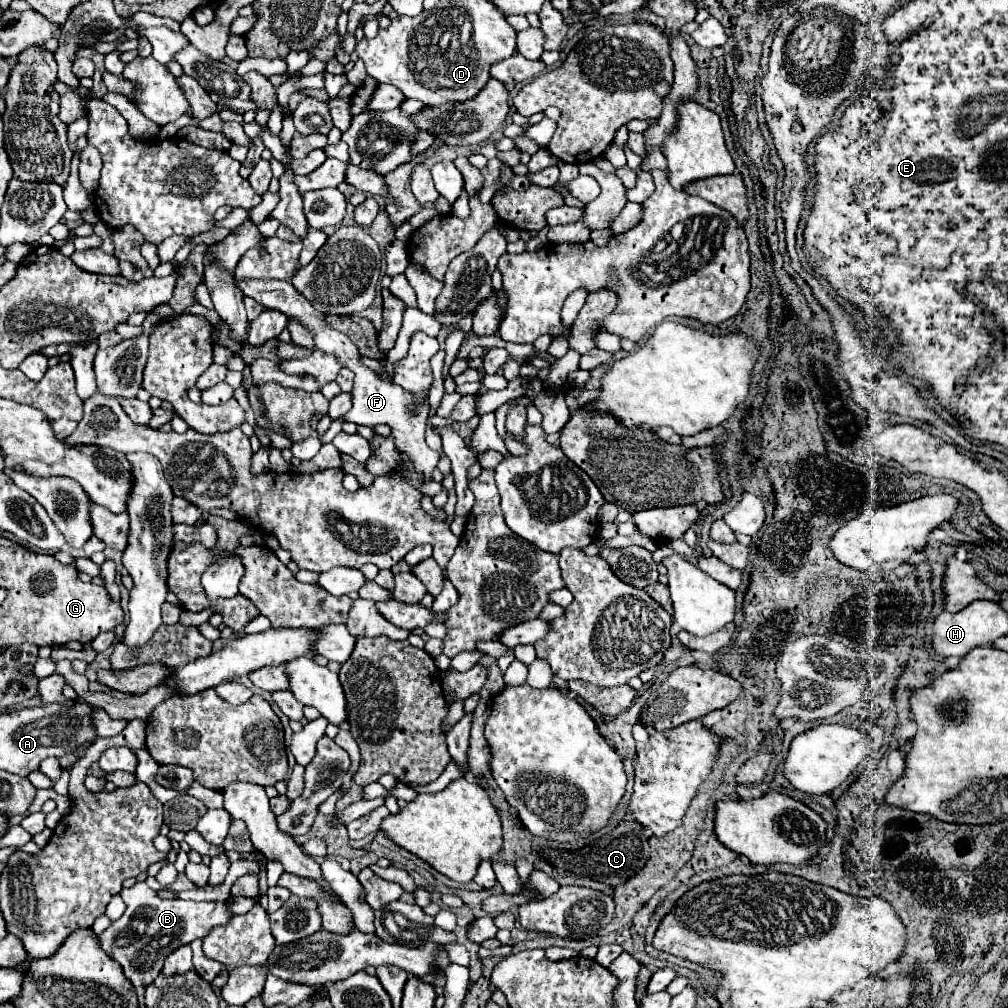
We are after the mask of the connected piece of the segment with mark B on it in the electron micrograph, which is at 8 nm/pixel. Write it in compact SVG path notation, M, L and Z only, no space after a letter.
M135 883L131 889L123 889L121 897L127 903L127 909L121 919L111 923L99 935L99 943L109 957L121 963L125 977L133 983L133 987L147 987L153 983L171 951L195 939L203 939L215 925L223 925L231 917L225 903L161 899L147 887L147 883Z

